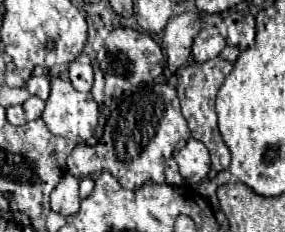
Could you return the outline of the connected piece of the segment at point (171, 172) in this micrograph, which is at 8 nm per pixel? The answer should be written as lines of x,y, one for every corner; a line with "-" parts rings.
175,158
167,160
167,164
165,164
165,178
167,178
167,184
171,184
171,186
181,186
183,184
183,178
179,174
179,166
177,166

